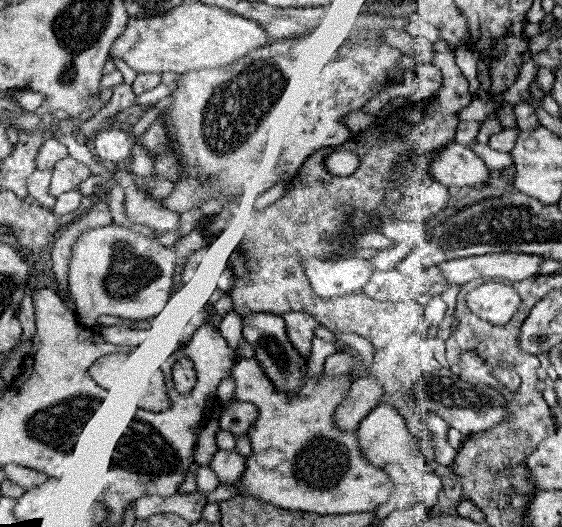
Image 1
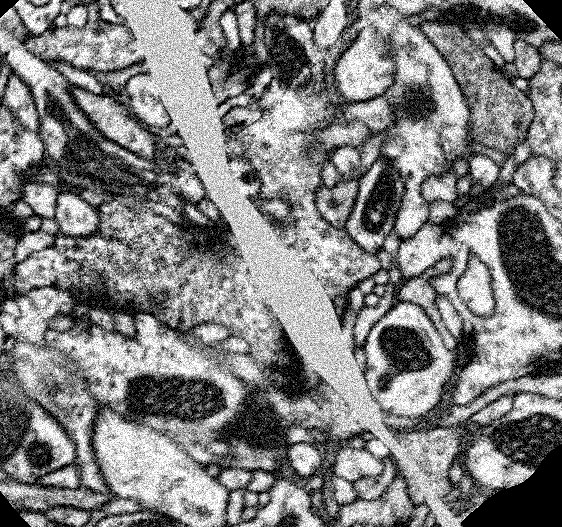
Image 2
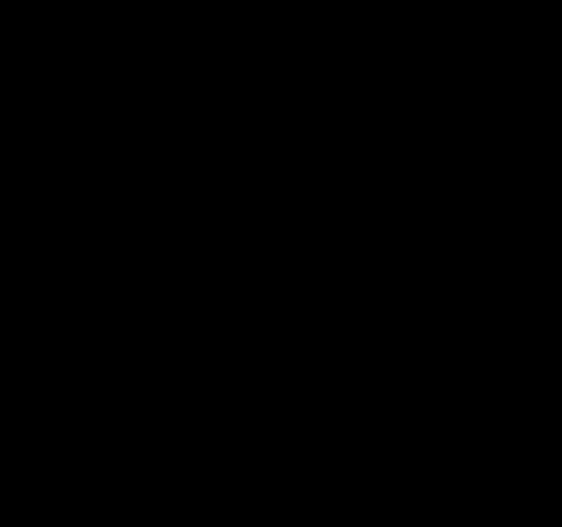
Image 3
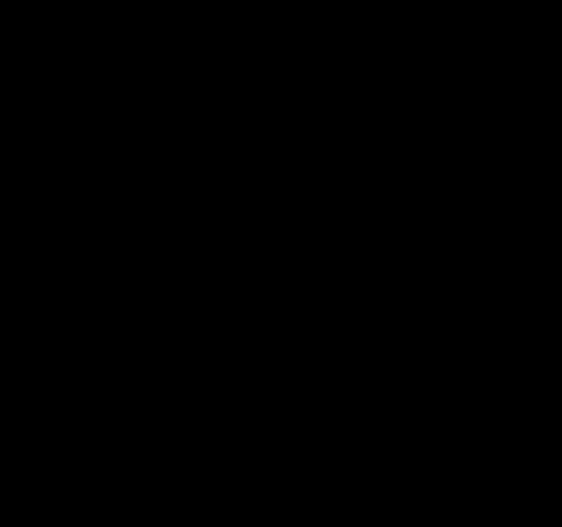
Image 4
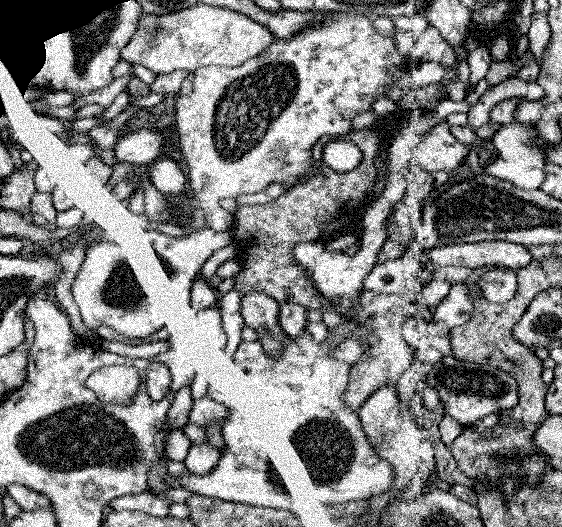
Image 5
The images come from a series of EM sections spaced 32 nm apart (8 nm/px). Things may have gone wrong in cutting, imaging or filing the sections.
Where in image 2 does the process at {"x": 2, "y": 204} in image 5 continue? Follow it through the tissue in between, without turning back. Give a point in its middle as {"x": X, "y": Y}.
{"x": 391, "y": 508}

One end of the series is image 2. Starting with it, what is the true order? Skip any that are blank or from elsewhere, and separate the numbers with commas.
2, 1, 5

